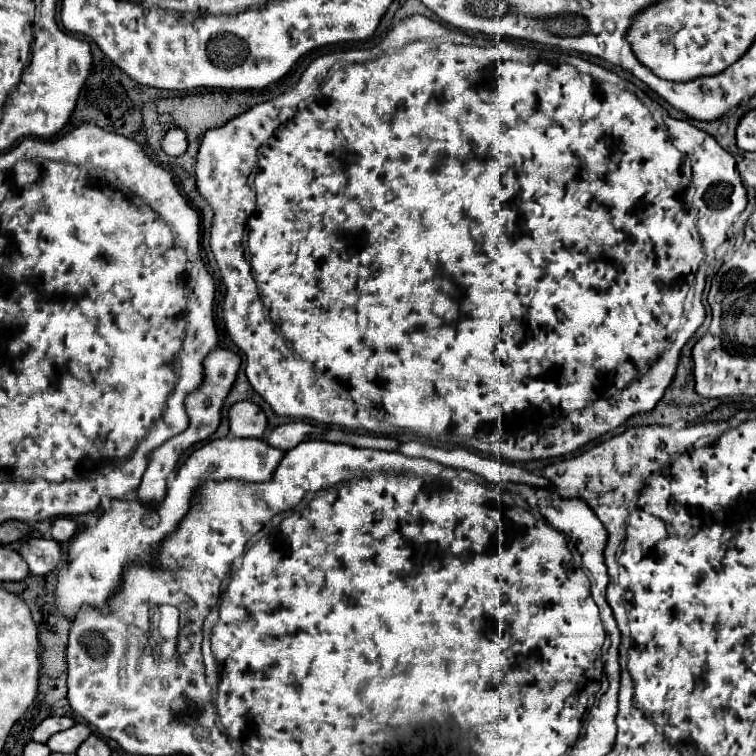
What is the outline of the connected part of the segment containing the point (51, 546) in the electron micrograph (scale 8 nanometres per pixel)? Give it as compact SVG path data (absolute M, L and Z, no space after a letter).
M43 537L27 539L23 547L19 549L19 555L25 559L31 575L47 575L61 561L59 543L53 539L43 539Z

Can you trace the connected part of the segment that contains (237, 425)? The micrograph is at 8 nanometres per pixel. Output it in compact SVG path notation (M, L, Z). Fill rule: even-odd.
M239 401L229 409L229 429L235 437L263 437L267 429L267 417L259 405L251 401Z

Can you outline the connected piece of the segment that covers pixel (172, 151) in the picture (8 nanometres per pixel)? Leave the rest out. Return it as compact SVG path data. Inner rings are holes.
M169 129L165 133L165 137L161 139L161 149L171 155L177 157L181 153L185 153L187 149L187 141L185 141L185 131L183 129Z

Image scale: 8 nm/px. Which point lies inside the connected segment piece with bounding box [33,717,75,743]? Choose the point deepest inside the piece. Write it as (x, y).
(51, 725)

